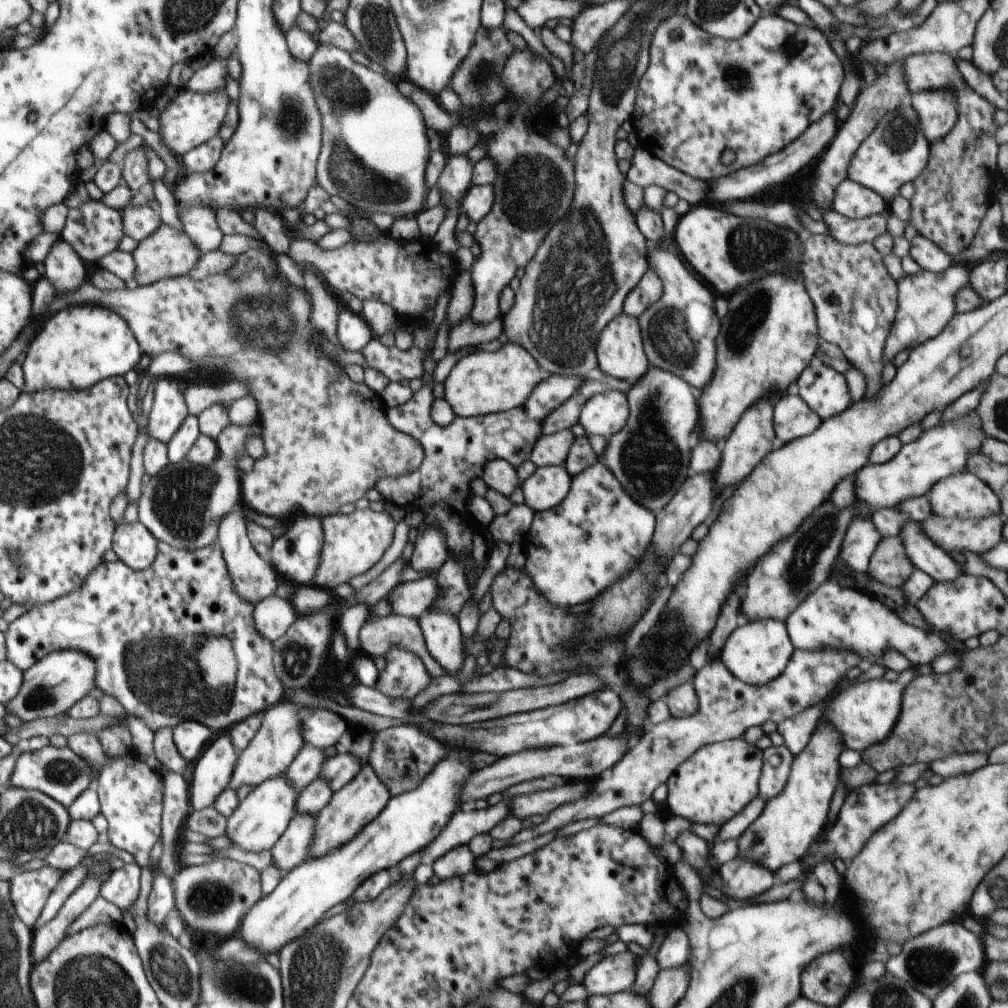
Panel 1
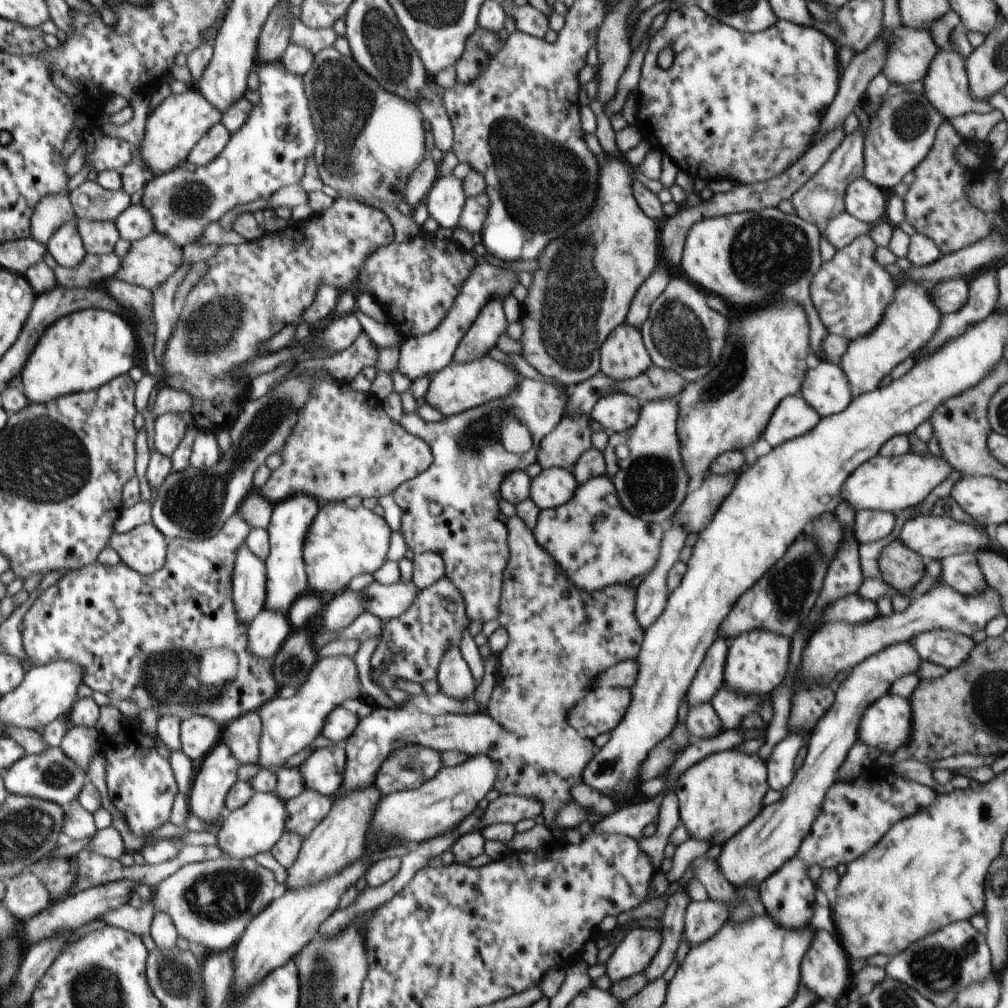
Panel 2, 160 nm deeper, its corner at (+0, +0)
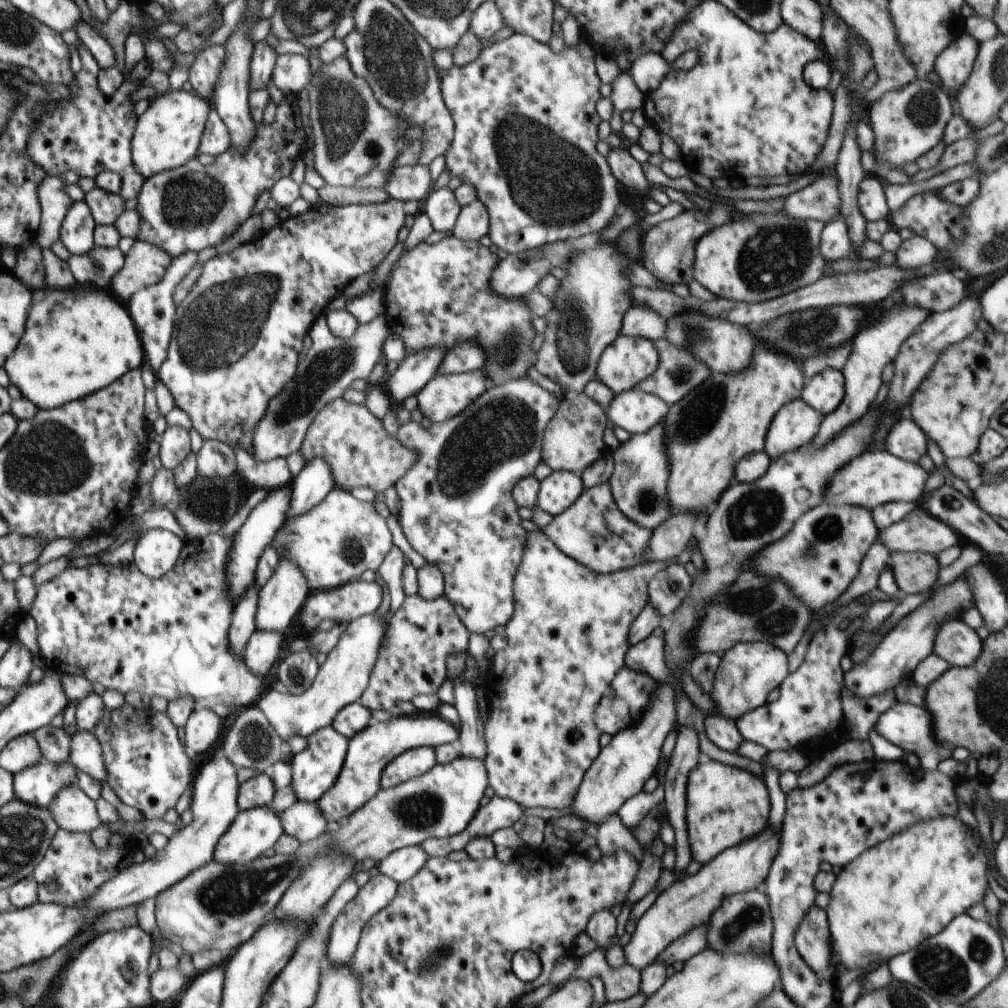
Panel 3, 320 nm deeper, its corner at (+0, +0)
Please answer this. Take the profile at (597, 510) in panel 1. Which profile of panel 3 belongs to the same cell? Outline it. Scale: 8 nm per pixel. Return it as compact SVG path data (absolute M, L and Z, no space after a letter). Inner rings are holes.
M608 483L584 490L573 505L554 517L543 533L564 554L595 573L613 573L650 562L645 548L649 545L653 531L642 528L622 514L614 502Z

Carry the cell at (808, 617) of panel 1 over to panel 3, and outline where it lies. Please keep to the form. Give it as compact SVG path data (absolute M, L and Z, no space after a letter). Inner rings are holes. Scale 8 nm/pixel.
M962 618L945 622L938 631L933 653L949 662L952 667L972 666L983 651L983 640Z

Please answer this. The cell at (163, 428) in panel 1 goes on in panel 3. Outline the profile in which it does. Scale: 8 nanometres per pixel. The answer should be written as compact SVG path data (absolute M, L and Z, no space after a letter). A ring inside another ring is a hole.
M167 426L166 431L158 437L160 443L159 457L164 468L173 471L192 453L190 435L186 429Z

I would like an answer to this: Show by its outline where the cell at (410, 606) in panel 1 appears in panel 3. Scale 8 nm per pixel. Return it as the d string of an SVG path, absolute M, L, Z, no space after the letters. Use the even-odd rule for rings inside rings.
M360 578L339 587L309 595L299 612L298 619L305 629L312 634L317 630L316 628L322 620L334 620L336 624L346 625L354 619L379 612L380 604L382 604L380 585L375 580L367 581Z

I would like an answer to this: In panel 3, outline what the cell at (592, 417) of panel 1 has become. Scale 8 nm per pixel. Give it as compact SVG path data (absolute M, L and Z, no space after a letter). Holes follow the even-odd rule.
M634 388L629 391L621 392L615 395L614 399L610 400L610 408L606 411L609 423L615 426L620 426L633 434L644 434L649 431L657 423L660 423L667 415L669 407L666 402L658 398L655 394L650 394L645 390Z

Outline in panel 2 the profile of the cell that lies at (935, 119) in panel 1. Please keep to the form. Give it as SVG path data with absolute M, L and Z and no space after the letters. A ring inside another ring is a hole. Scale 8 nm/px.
M948 46L947 49L939 49L929 66L928 76L924 80L926 82L924 94L927 96L928 102L934 105L935 110L946 121L969 112L989 113L994 110L988 101L981 101L972 96L965 62L966 59L951 46Z

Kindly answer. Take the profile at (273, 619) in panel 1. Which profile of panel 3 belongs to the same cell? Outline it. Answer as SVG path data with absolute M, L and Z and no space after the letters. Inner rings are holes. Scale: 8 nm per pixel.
M256 629L247 642L243 661L252 674L266 677L274 662L280 658L280 646L284 636L272 631Z

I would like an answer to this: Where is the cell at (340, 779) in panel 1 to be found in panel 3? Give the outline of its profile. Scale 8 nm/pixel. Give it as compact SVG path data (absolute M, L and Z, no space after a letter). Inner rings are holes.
M332 725L318 729L307 738L307 748L296 753L291 760L292 781L290 785L298 801L316 803L337 781L347 755L349 740Z

